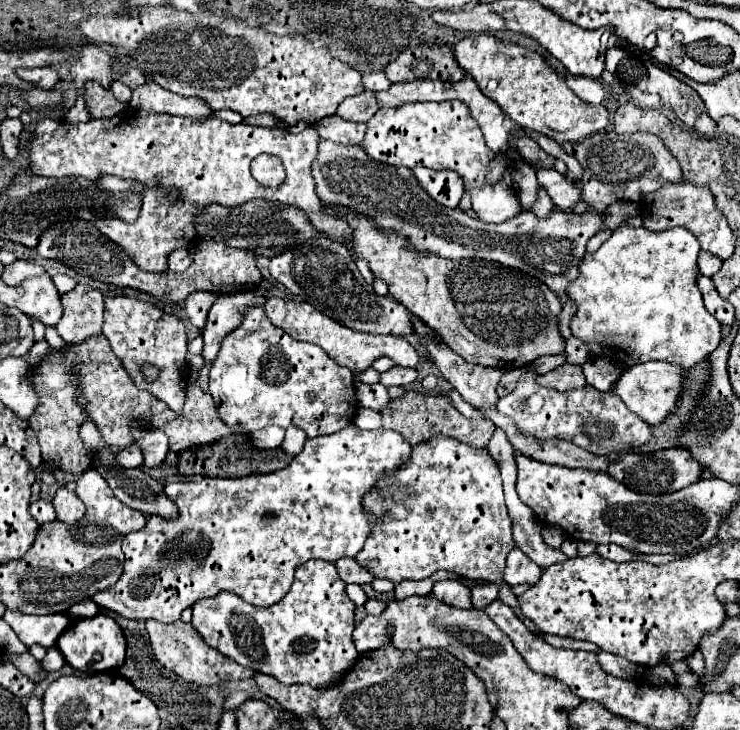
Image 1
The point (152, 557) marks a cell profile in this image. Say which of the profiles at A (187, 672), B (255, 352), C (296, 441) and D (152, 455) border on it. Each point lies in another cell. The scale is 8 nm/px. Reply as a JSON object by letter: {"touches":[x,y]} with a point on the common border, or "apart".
{"A":{"touches":[161,622]},"B":{"touches":[330,434]},"C":{"touches":[301,448]},"D":"apart"}

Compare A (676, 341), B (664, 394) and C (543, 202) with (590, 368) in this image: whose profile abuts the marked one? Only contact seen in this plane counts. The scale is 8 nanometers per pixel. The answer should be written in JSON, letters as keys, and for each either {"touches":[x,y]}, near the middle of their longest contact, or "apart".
{"A":{"touches":[609,359]},"B":{"touches":[618,379]},"C":"apart"}

